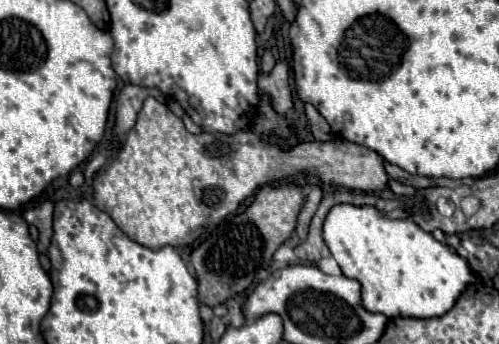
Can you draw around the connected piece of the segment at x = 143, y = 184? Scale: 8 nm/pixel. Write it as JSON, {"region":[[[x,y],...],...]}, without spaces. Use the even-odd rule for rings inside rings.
{"region":[[[150,96],[150,98],[144,100],[144,106],[142,106],[142,110],[140,110],[140,114],[138,114],[138,120],[136,120],[134,128],[128,132],[124,146],[122,146],[122,148],[118,150],[118,154],[110,160],[108,168],[102,170],[102,172],[98,172],[98,174],[94,176],[92,190],[94,190],[94,206],[100,208],[102,212],[108,212],[108,214],[112,216],[112,220],[116,220],[118,228],[120,228],[130,240],[134,240],[134,242],[138,242],[138,244],[142,244],[142,246],[146,246],[146,248],[156,250],[156,248],[162,248],[162,246],[190,246],[210,224],[216,224],[216,222],[220,222],[224,216],[236,212],[236,208],[240,206],[240,202],[246,200],[248,196],[252,196],[260,186],[264,186],[264,184],[268,184],[268,182],[272,182],[272,180],[286,178],[286,176],[296,176],[296,174],[302,174],[302,172],[316,174],[316,176],[318,176],[320,180],[324,180],[324,182],[330,182],[330,184],[336,184],[336,186],[346,186],[346,188],[352,188],[352,190],[382,192],[382,190],[388,188],[388,174],[386,174],[386,170],[384,170],[384,162],[382,162],[380,154],[374,152],[374,150],[370,150],[370,148],[364,148],[364,146],[358,146],[358,144],[354,144],[354,142],[336,138],[336,140],[328,140],[328,142],[304,142],[304,144],[298,144],[296,148],[292,148],[292,150],[288,150],[288,152],[282,152],[278,146],[272,146],[272,144],[268,144],[266,140],[260,140],[260,138],[258,138],[256,134],[252,134],[248,128],[246,128],[246,130],[240,130],[236,136],[220,136],[220,134],[216,134],[216,136],[212,136],[212,134],[194,136],[194,134],[190,134],[190,132],[184,128],[182,120],[168,110],[168,106],[164,106],[162,102],[158,102],[156,98]]]}

